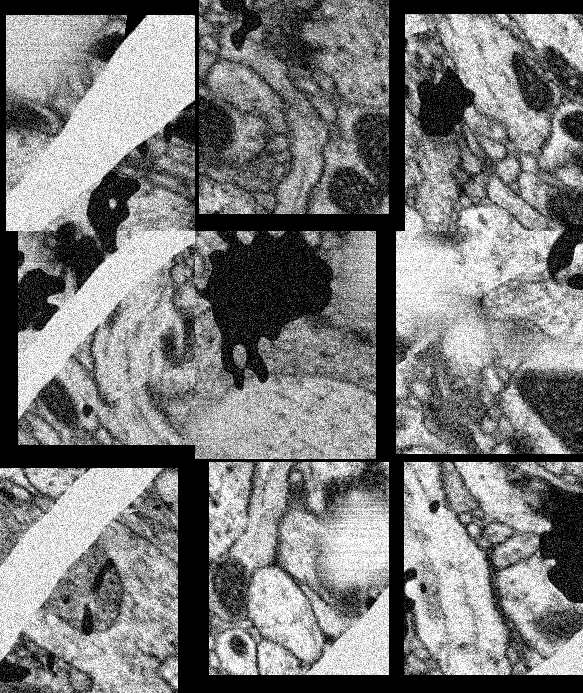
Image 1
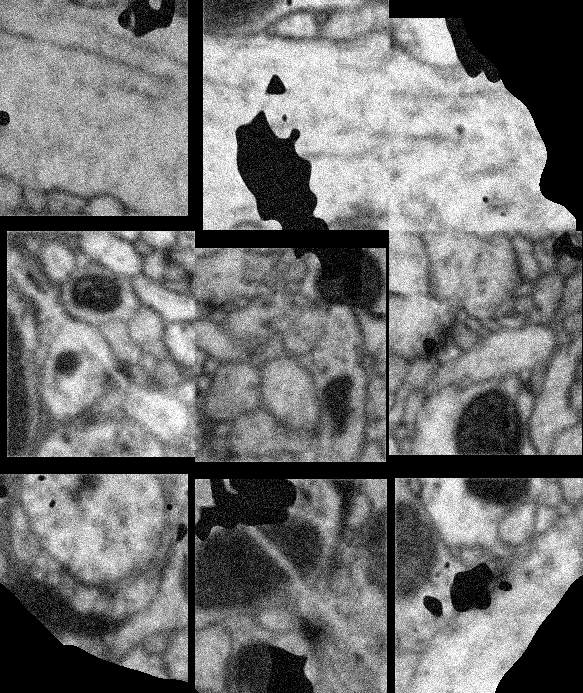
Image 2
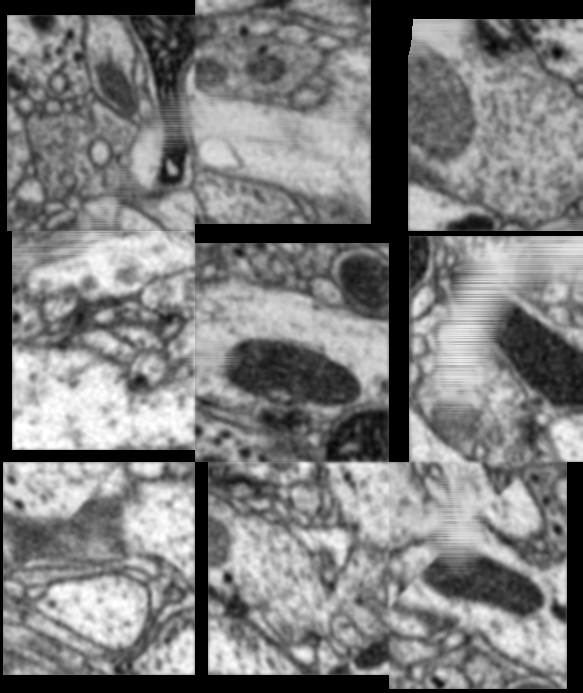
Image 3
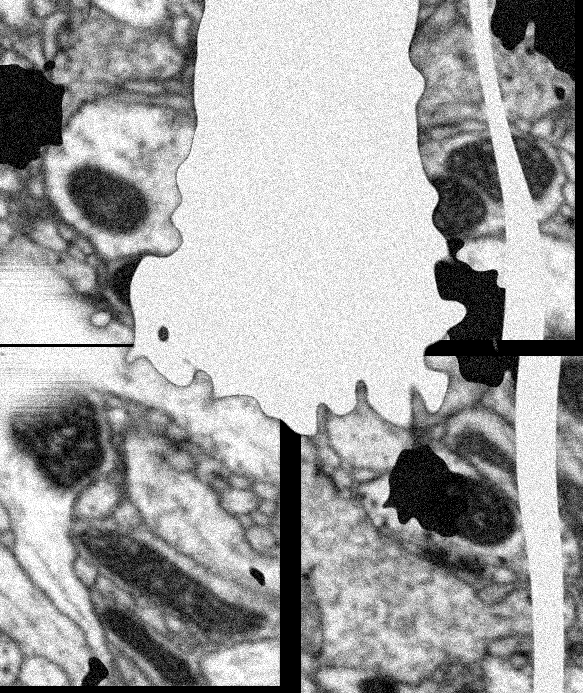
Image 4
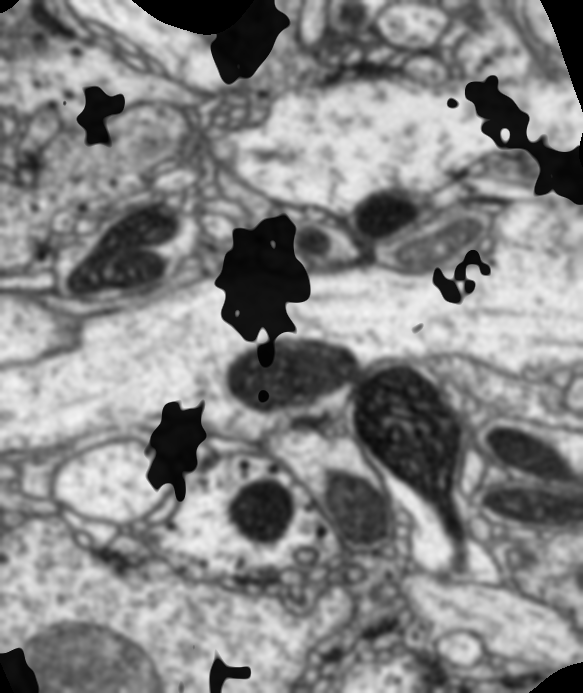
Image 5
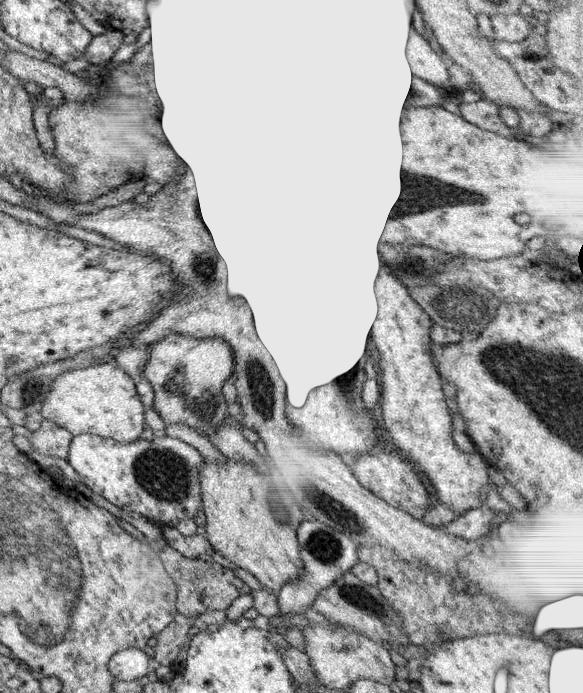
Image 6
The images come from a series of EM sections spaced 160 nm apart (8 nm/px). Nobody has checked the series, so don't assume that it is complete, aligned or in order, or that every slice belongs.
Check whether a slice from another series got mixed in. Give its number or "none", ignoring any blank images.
2

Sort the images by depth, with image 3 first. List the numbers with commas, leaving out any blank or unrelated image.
3, 5, 4, 6, 1

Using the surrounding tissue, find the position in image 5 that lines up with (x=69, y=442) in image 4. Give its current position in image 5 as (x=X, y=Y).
(x=428, y=414)

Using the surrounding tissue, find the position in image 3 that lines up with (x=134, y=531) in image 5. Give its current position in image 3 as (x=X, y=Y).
(x=116, y=658)

